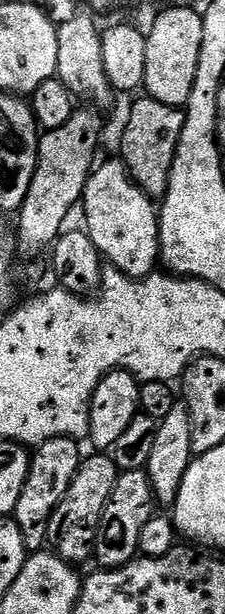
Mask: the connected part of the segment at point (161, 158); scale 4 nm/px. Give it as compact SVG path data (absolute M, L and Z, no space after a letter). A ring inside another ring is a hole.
M142 96L130 110L126 131L122 134L120 157L130 169L134 183L152 199L162 200L166 197L166 190L170 186L170 170L174 167L185 123L185 109L160 104L160 100L149 96Z

